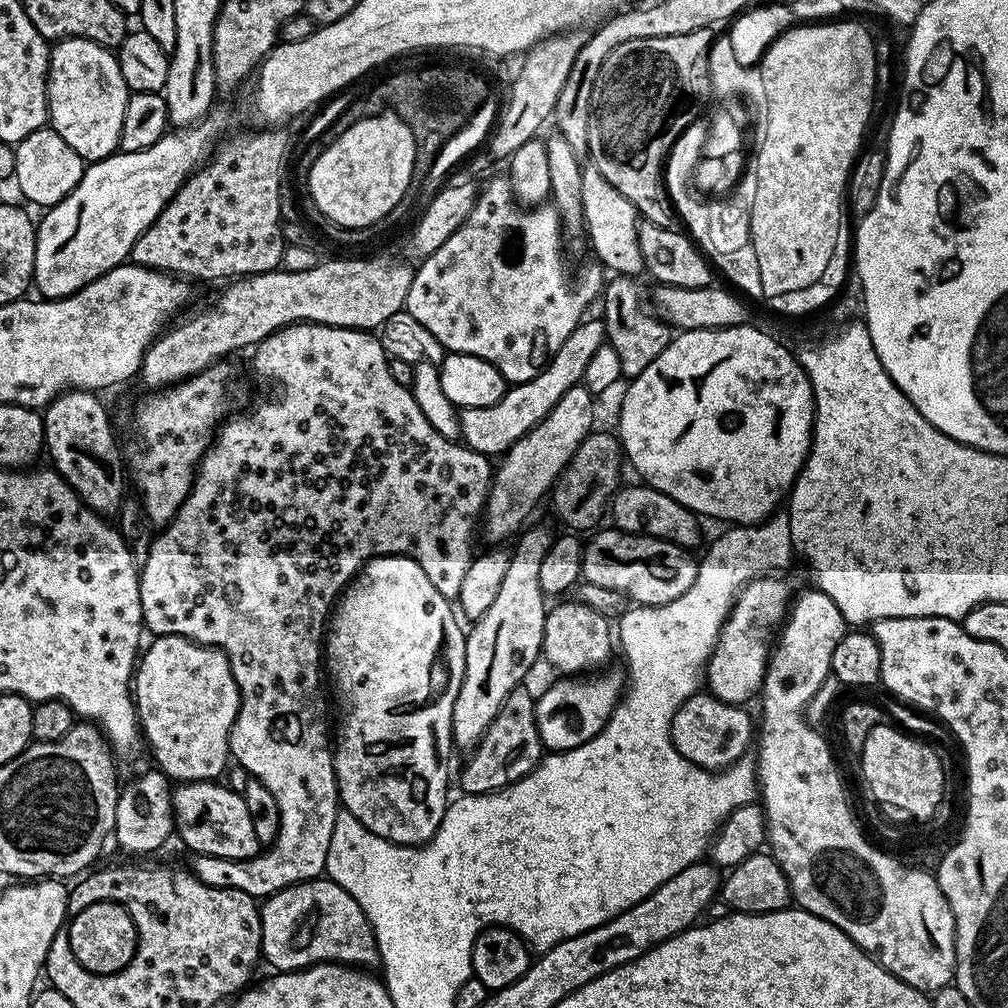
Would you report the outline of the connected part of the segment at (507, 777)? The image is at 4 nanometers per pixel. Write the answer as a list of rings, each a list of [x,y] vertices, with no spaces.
[[[524,686],[513,689],[492,725],[467,757],[468,765],[460,772],[460,784],[464,787],[461,789],[465,793],[497,792],[498,789],[513,784],[515,780],[529,776],[540,764],[546,749],[540,740],[540,731],[536,725],[537,697],[531,696],[526,689]]]

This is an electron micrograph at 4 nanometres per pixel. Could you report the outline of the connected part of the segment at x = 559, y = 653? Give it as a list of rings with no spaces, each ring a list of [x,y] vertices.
[[[577,600],[552,606],[544,627],[543,659],[548,660],[564,676],[578,676],[592,667],[603,667],[612,648],[614,650],[614,632],[613,629],[611,632],[610,624],[609,617],[598,614],[592,607]]]

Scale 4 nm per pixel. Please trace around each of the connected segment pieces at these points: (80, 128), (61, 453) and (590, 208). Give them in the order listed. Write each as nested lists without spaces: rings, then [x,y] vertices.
[[[69,36],[51,49],[48,62],[50,126],[85,162],[104,160],[119,149],[129,95],[113,49],[77,36]]]
[[[73,390],[56,397],[47,408],[43,409],[44,447],[49,456],[51,467],[78,494],[82,503],[90,510],[105,518],[112,518],[124,505],[124,480],[126,484],[126,460],[122,448],[116,445],[116,432],[112,429],[112,420],[104,409],[101,397],[94,392]]]
[[[588,166],[582,172],[582,204],[584,228],[588,240],[597,252],[599,263],[609,273],[618,276],[639,277],[645,271],[642,247],[639,246],[639,228],[642,223],[634,205],[625,196],[618,194],[598,169]]]

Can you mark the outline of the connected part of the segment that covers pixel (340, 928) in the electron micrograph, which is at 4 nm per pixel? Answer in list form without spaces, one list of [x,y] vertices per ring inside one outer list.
[[[327,878],[291,884],[260,904],[260,950],[276,972],[299,972],[313,964],[379,965],[376,935],[358,902]]]

